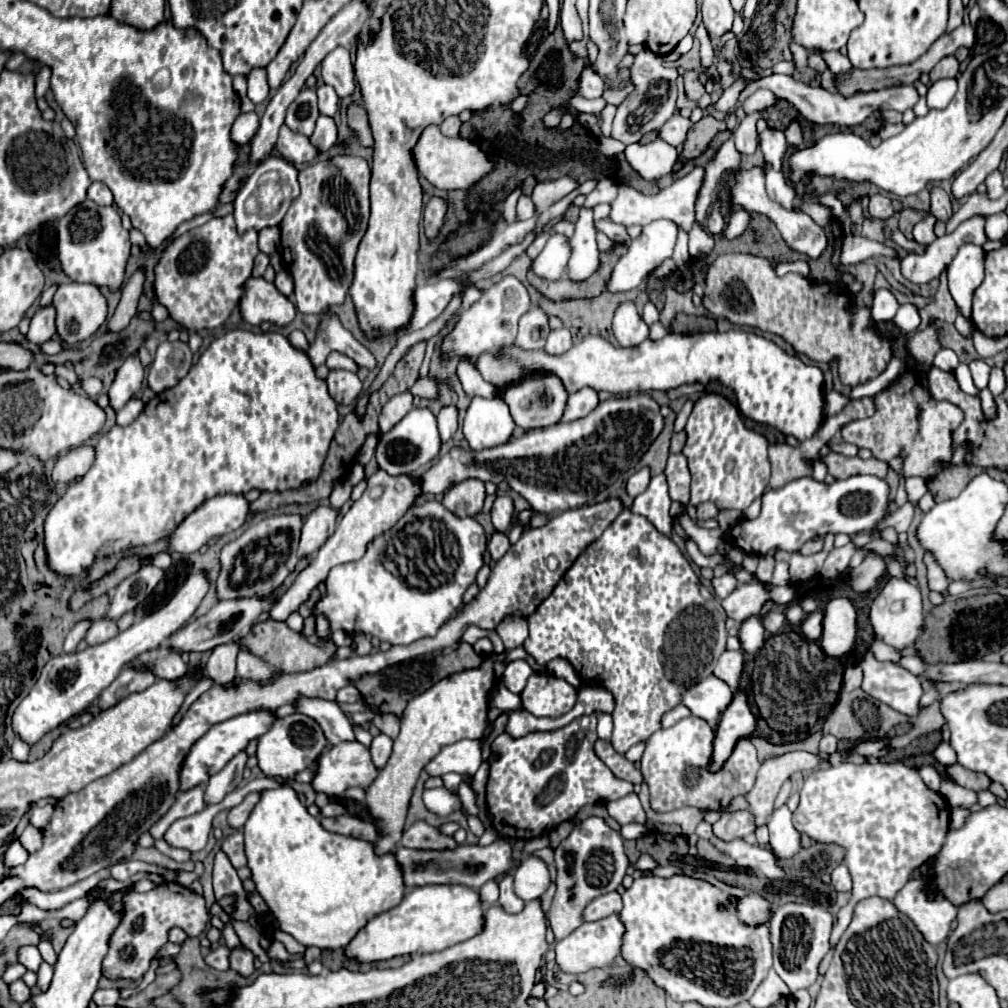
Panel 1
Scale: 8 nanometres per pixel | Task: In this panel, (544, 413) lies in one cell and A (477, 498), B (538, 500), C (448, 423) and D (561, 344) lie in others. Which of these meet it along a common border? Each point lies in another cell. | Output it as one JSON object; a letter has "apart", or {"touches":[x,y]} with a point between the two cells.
{"A":"apart","B":{"touches":[541,427]},"C":"apart","D":"apart"}

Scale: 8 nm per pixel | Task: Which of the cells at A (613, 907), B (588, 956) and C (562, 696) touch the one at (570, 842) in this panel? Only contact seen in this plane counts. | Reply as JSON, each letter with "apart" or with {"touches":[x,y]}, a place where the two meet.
{"A":{"touches":[592,900]},"B":{"touches":[569,933]},"C":"apart"}

